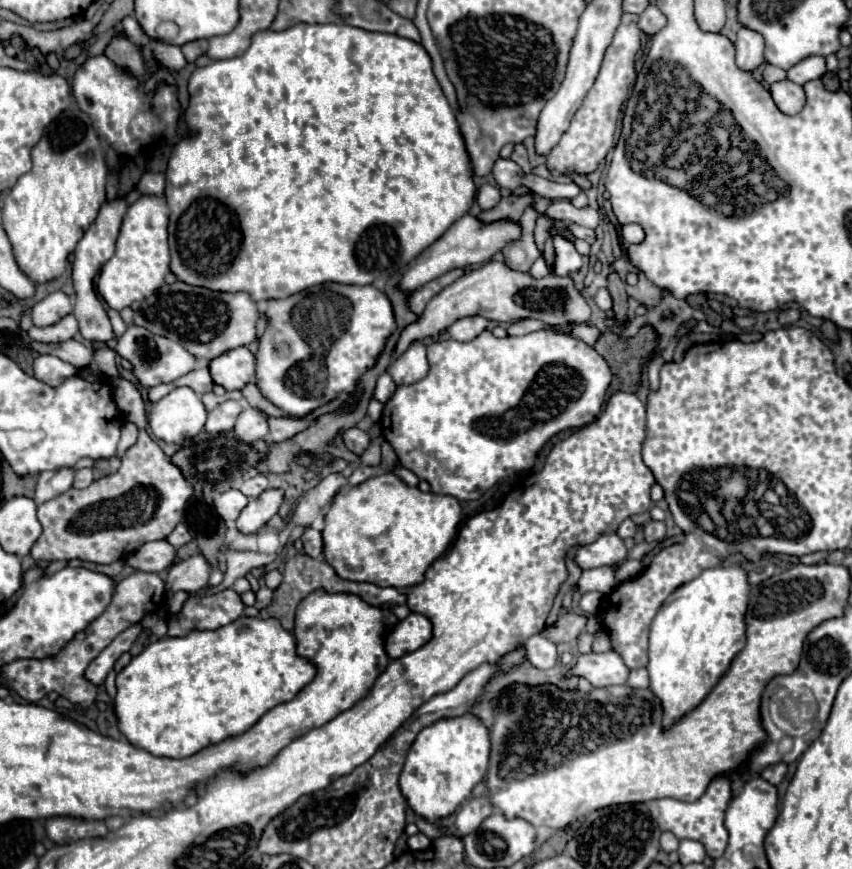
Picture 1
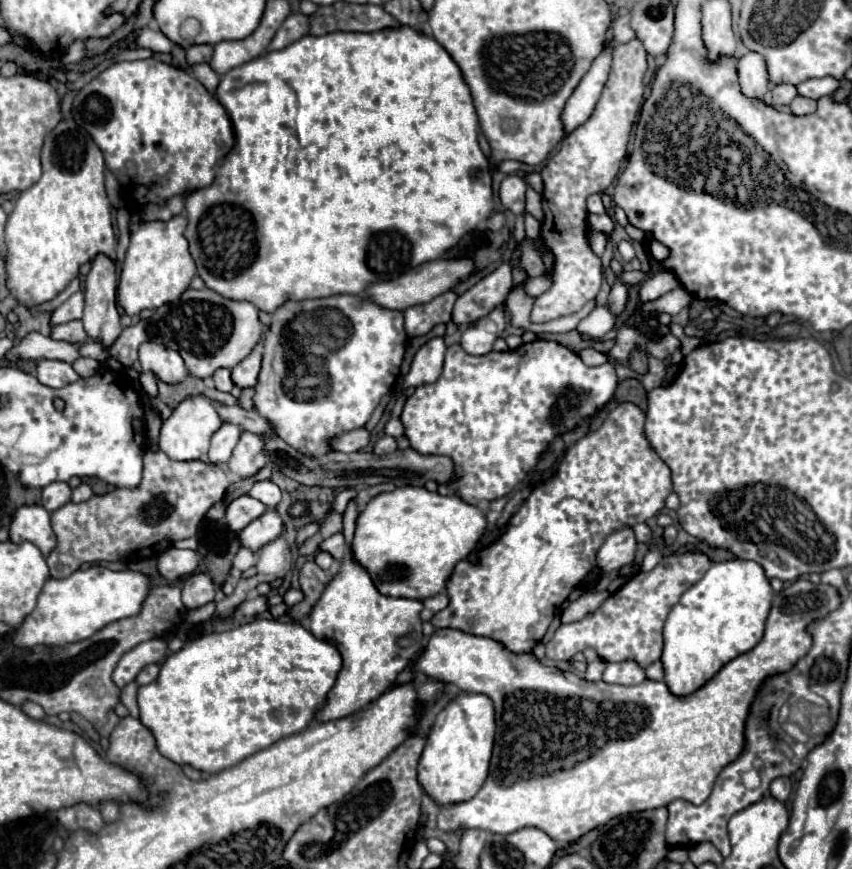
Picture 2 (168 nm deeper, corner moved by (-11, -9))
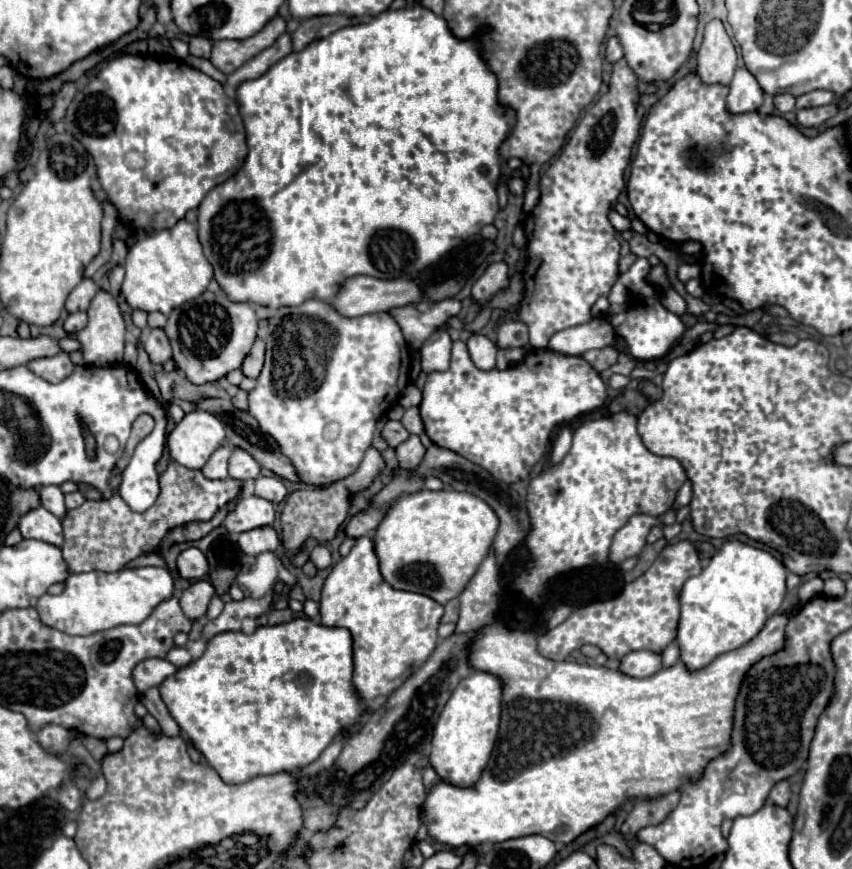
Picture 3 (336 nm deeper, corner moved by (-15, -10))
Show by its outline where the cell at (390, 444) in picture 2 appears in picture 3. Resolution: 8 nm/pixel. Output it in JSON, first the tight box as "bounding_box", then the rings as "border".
{"bounding_box":[396,436,426,470],"border":[[[410,436],[406,442],[402,442],[400,446],[396,446],[396,456],[400,460],[402,470],[416,470],[420,466],[420,460],[424,458],[426,448],[422,446],[418,436]]]}

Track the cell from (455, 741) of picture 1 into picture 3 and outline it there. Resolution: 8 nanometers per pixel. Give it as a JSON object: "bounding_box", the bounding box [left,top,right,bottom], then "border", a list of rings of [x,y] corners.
{"bounding_box":[430,670,502,786],"border":[[[474,670],[470,676],[460,680],[444,706],[432,736],[430,762],[442,780],[458,786],[472,786],[480,778],[498,736],[500,706],[502,682],[496,674]]]}

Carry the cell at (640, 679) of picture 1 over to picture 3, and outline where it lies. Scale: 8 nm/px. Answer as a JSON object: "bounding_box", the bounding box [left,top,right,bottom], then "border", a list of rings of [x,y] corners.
{"bounding_box":[662,642,680,666],"border":[[[672,642],[672,644],[668,644],[668,648],[662,652],[662,662],[664,662],[664,666],[672,666],[672,664],[676,664],[678,660],[680,660],[680,648],[678,648],[676,642]]]}

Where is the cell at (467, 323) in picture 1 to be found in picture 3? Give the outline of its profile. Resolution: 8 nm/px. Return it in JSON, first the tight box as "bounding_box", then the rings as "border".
{"bounding_box":[468,334,496,370],"border":[[[472,334],[468,340],[468,352],[472,362],[480,368],[480,370],[492,370],[496,366],[496,344],[482,336],[482,334]]]}

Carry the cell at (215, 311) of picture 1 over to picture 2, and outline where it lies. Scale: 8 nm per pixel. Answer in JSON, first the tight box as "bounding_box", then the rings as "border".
{"bounding_box":[78,289,264,379],"border":[[[188,289],[184,295],[180,295],[178,301],[158,307],[150,319],[142,319],[140,323],[126,327],[110,347],[100,343],[86,343],[78,349],[82,357],[96,359],[100,365],[116,359],[122,367],[130,369],[138,357],[138,347],[144,341],[164,343],[168,349],[176,349],[182,355],[192,377],[206,379],[212,377],[212,373],[220,367],[236,367],[258,345],[264,333],[264,325],[260,323],[258,313],[260,311],[248,301],[232,301],[212,289]]]}

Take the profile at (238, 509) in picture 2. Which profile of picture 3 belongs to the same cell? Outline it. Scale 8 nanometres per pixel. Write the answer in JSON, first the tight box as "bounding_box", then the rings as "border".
{"bounding_box":[224,496,274,532],"border":[[[248,496],[236,502],[236,508],[228,512],[230,516],[224,518],[224,526],[230,532],[246,532],[260,526],[270,526],[274,522],[274,504],[258,498]]]}

